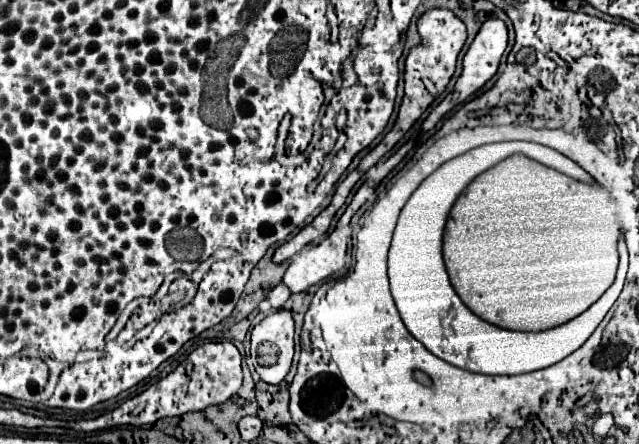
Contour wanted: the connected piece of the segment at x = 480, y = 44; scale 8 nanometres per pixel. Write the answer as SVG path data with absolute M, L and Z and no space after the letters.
M498 17L486 19L486 21L482 23L482 27L480 27L476 39L472 41L470 49L468 49L466 55L464 55L464 69L462 69L462 75L460 75L458 81L456 81L454 91L448 93L446 99L444 99L444 101L428 115L428 119L422 123L424 129L432 129L432 127L434 127L448 111L452 111L456 105L464 103L472 93L476 93L476 91L478 91L478 89L480 89L480 87L482 87L482 85L498 71L500 57L502 57L502 53L504 53L504 49L506 49L506 43L508 43L508 29L506 29L504 21L500 21Z

